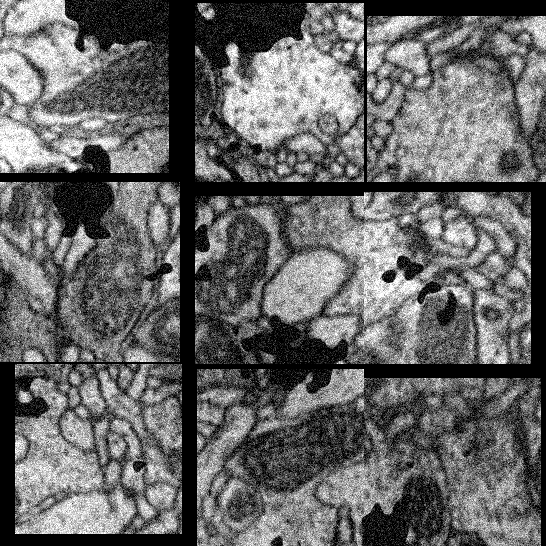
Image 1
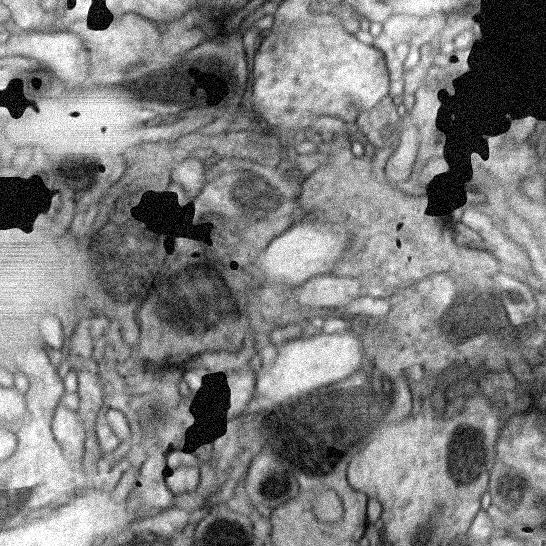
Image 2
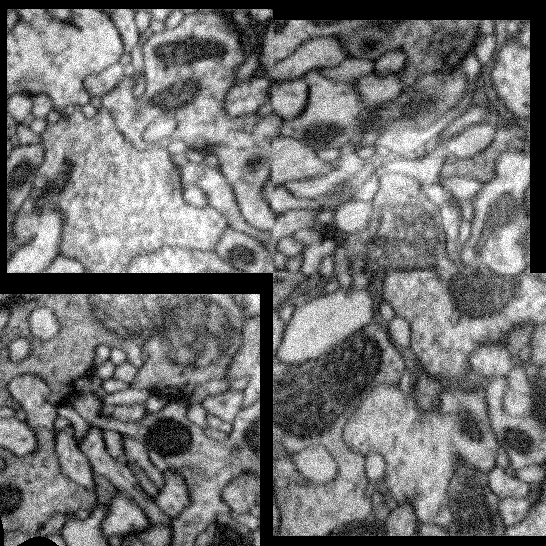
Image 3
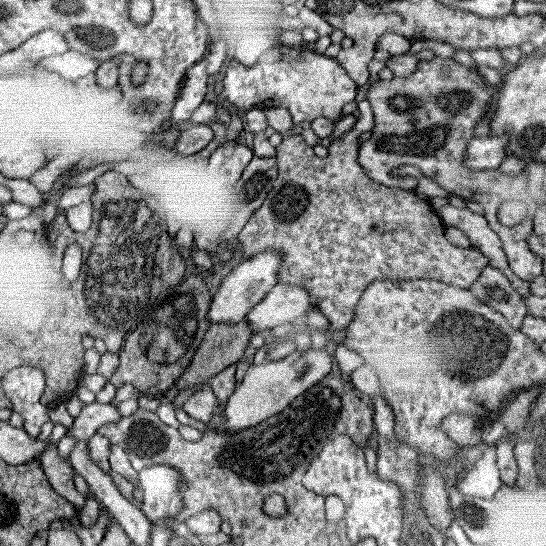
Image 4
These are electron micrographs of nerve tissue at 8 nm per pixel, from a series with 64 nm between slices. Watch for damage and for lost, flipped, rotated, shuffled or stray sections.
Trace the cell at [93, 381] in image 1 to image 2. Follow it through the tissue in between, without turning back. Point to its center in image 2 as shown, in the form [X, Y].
[91, 396]

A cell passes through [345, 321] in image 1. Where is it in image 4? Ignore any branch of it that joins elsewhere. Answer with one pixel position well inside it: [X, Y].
[283, 305]

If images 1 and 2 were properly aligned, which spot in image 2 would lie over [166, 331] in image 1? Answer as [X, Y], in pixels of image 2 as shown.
[180, 299]

